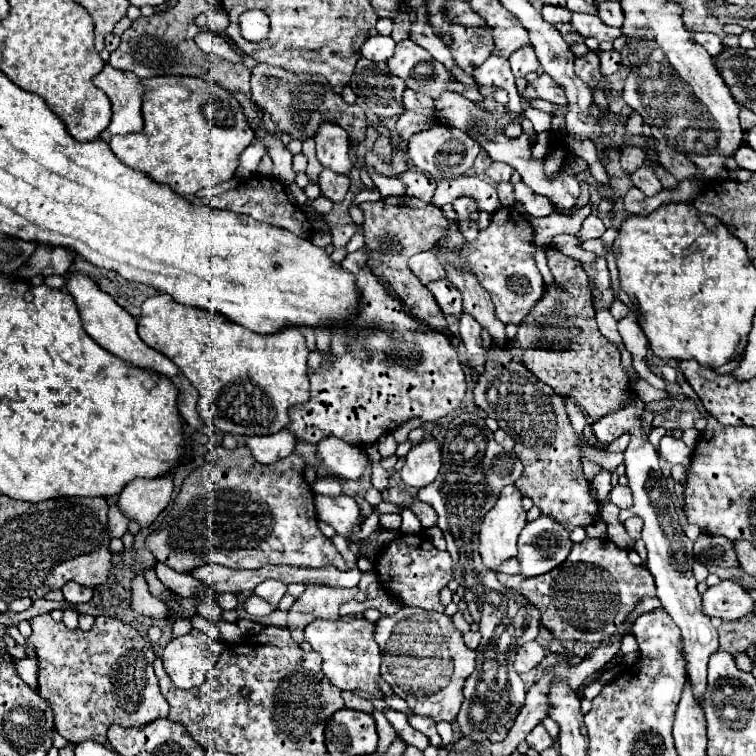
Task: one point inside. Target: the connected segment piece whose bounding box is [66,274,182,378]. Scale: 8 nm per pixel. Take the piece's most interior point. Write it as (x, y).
(112, 327)

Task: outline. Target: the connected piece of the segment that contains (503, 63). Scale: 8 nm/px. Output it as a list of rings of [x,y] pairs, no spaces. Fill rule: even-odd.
[[[490,56],[482,64],[482,68],[476,70],[474,80],[480,86],[502,86],[510,94],[510,110],[522,112],[522,108],[520,108],[522,98],[520,98],[520,94],[516,90],[516,82],[514,82],[514,76],[512,76],[508,60],[498,58],[498,56]]]

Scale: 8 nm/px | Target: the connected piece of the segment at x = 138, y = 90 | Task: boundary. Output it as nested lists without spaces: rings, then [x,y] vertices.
[[[106,64],[100,74],[94,76],[94,84],[106,92],[112,102],[112,122],[100,134],[102,140],[110,140],[114,134],[130,134],[142,130],[142,96],[144,88],[138,76],[132,72],[120,72]]]

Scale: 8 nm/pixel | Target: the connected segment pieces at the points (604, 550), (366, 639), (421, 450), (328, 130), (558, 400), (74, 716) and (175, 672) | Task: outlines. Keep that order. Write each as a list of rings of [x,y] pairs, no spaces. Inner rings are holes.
[[[586,538],[580,544],[572,546],[570,556],[564,560],[564,564],[560,564],[558,568],[554,568],[548,574],[540,574],[534,578],[526,578],[526,576],[510,576],[510,574],[502,574],[498,572],[498,582],[510,590],[520,592],[524,598],[530,600],[532,606],[540,608],[540,622],[542,626],[560,642],[570,642],[570,640],[582,640],[584,632],[600,632],[606,636],[614,636],[620,632],[620,626],[626,622],[628,614],[632,612],[632,608],[636,608],[636,604],[642,598],[652,598],[656,596],[656,586],[652,580],[652,574],[646,570],[646,566],[634,566],[628,560],[628,552],[620,550],[612,540],[608,538]]]
[[[360,618],[358,622],[316,620],[304,628],[304,640],[312,646],[312,650],[316,650],[322,656],[324,674],[330,678],[330,682],[334,686],[338,686],[340,690],[360,690],[360,692],[366,692],[366,694],[378,698],[378,700],[384,700],[384,692],[376,684],[376,680],[380,678],[380,646],[374,640],[374,632],[376,632],[376,622],[370,622],[366,618]]]
[[[424,440],[416,444],[408,456],[406,464],[400,470],[404,484],[414,488],[424,488],[432,484],[440,472],[440,446],[436,440]]]
[[[320,124],[316,130],[316,156],[322,166],[348,174],[352,164],[348,158],[348,134],[338,124]]]
[[[504,360],[488,366],[478,378],[474,402],[490,418],[498,420],[500,428],[514,438],[514,452],[524,464],[524,472],[516,480],[516,488],[522,492],[522,496],[532,498],[542,514],[556,518],[566,530],[588,526],[598,520],[600,504],[592,494],[590,482],[582,474],[578,438],[572,432],[562,396],[536,380],[520,362]]]
[[[50,614],[32,618],[30,626],[32,626],[30,644],[34,644],[38,656],[38,694],[50,704],[56,720],[56,730],[66,740],[80,742],[90,738],[104,744],[106,730],[112,722],[120,726],[142,726],[168,716],[170,706],[164,700],[158,686],[158,678],[154,676],[152,670],[154,652],[146,638],[142,638],[134,626],[118,618],[98,616],[94,626],[88,632],[82,632],[68,630],[62,622],[52,620]]]
[[[192,628],[188,634],[172,638],[162,652],[164,670],[172,684],[190,690],[204,684],[206,674],[216,664],[224,644],[212,642],[202,630]]]

